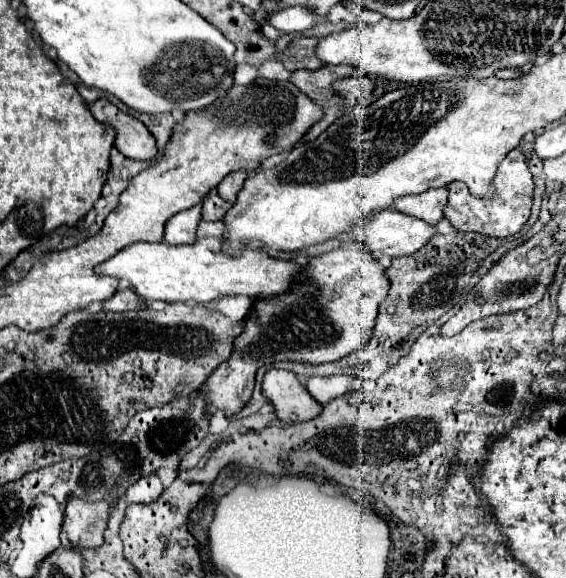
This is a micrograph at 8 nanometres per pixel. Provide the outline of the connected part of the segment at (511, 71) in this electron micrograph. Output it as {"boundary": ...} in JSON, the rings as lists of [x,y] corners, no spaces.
{"boundary":[[[529,62],[519,68],[500,69],[495,73],[495,75],[500,79],[505,79],[505,80],[516,79],[519,78],[520,76],[525,75],[525,73],[529,73],[529,69],[531,69],[531,67],[533,67],[533,63]]]}

